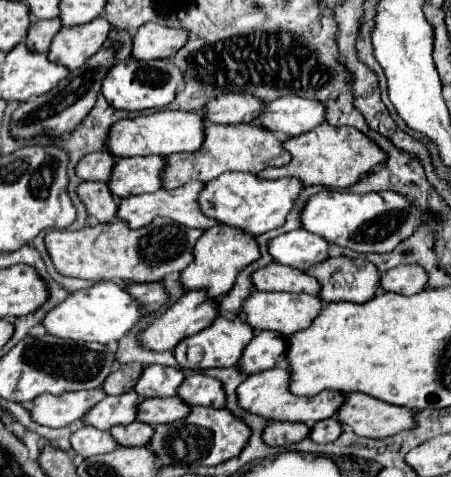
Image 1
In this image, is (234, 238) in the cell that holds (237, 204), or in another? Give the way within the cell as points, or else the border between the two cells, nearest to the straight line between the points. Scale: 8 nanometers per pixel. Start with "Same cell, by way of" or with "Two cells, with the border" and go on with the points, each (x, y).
Two cells, with the border (219, 224), (229, 225), (230, 227), (237, 227), (246, 231), (246, 233), (251, 233), (252, 235), (257, 236)

